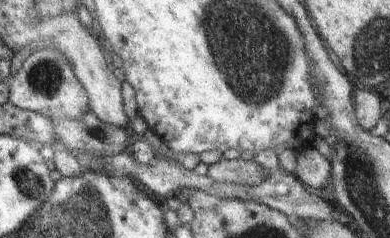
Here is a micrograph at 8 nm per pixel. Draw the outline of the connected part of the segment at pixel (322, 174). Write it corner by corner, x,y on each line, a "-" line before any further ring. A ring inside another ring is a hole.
305,147
296,153
296,160
297,171
293,174
307,188
315,192
315,187
323,187
325,183
330,185
332,165
318,150

